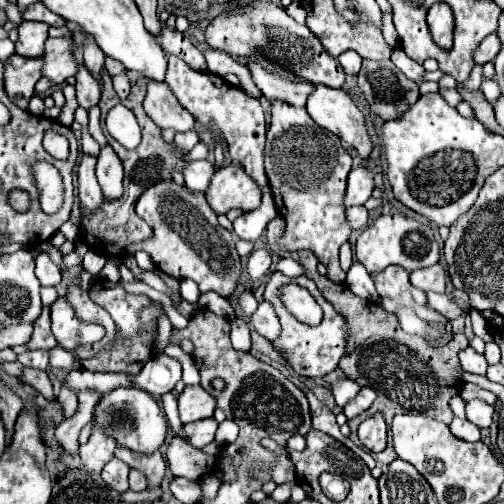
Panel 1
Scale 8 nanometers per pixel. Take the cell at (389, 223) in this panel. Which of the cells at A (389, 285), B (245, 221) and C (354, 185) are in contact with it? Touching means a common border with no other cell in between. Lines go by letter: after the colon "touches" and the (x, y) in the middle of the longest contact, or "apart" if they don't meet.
A: touches (390, 266)
B: apart
C: apart

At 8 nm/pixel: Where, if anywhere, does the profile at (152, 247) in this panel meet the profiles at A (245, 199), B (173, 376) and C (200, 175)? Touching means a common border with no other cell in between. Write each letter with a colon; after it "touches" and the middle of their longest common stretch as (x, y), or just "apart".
A: touches (209, 204)
B: apart
C: touches (193, 189)

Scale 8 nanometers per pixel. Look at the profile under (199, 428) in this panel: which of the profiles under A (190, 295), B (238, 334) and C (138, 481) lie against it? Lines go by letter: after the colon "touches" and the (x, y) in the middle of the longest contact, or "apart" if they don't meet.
A: apart
B: apart
C: apart

